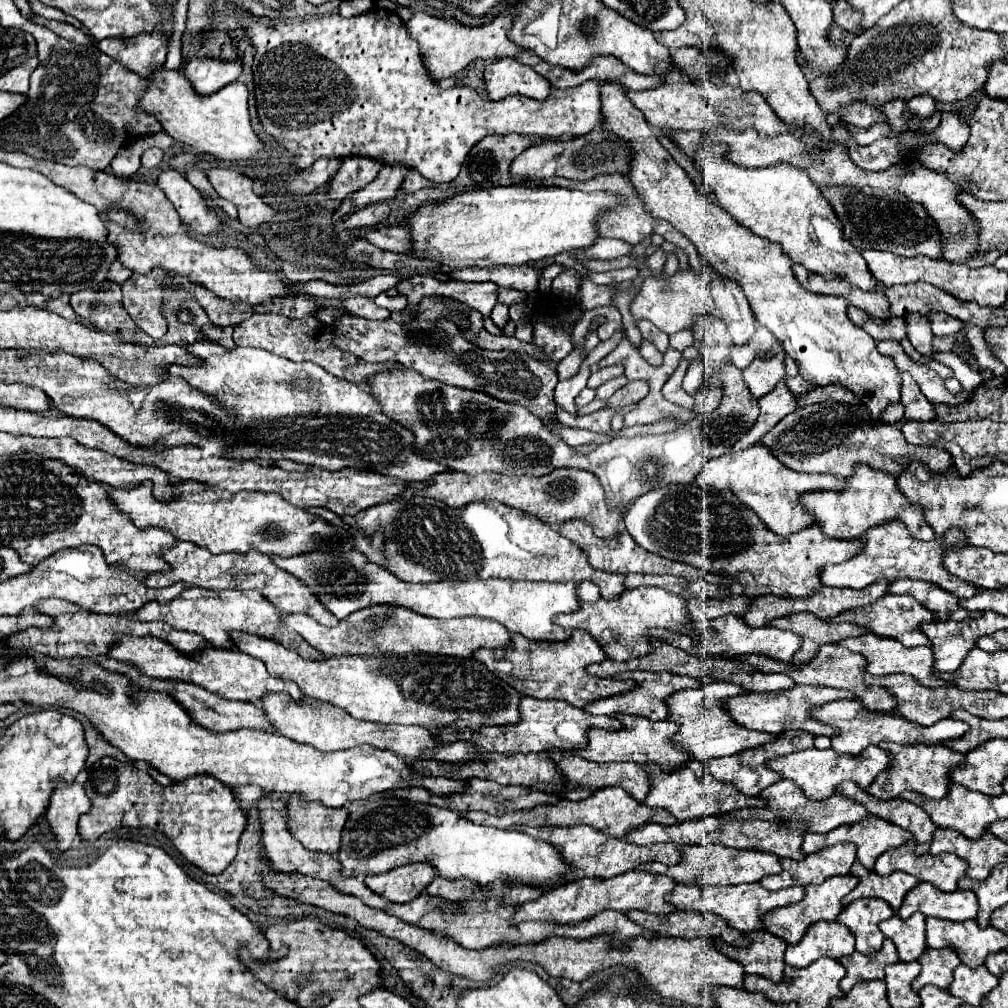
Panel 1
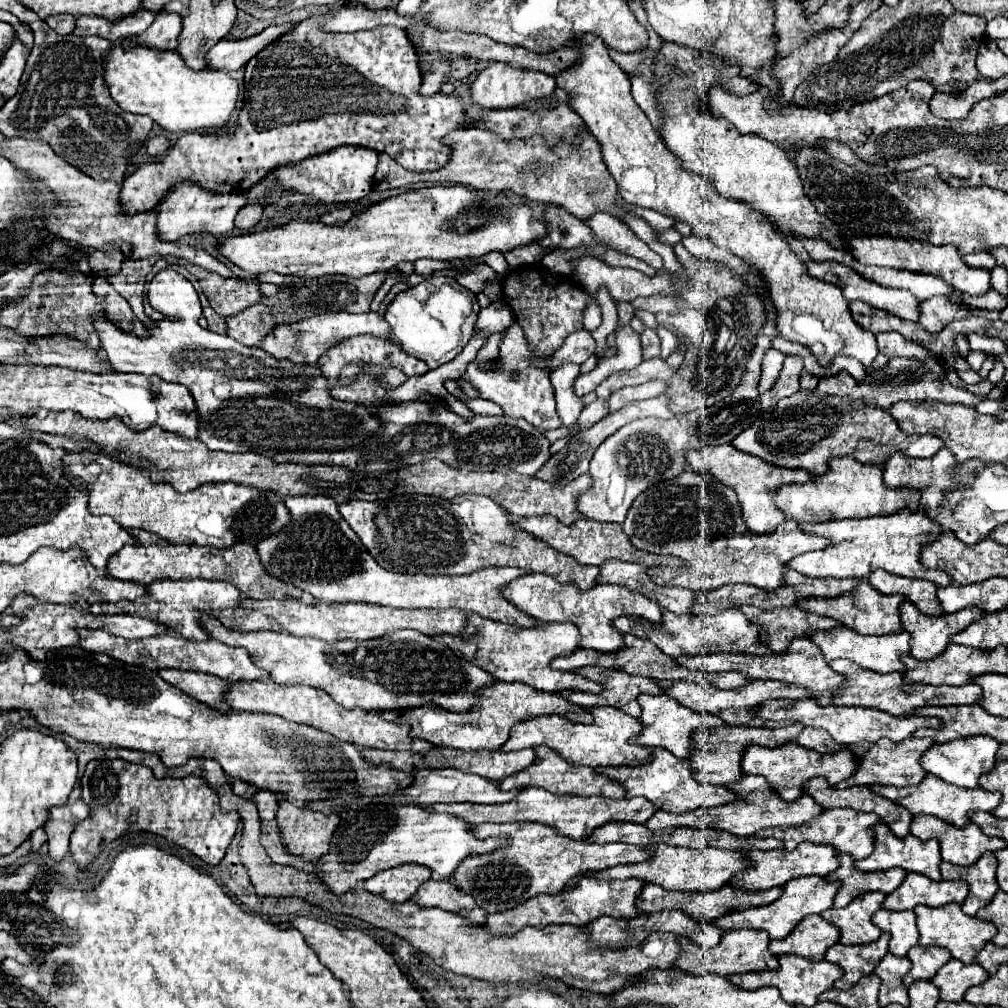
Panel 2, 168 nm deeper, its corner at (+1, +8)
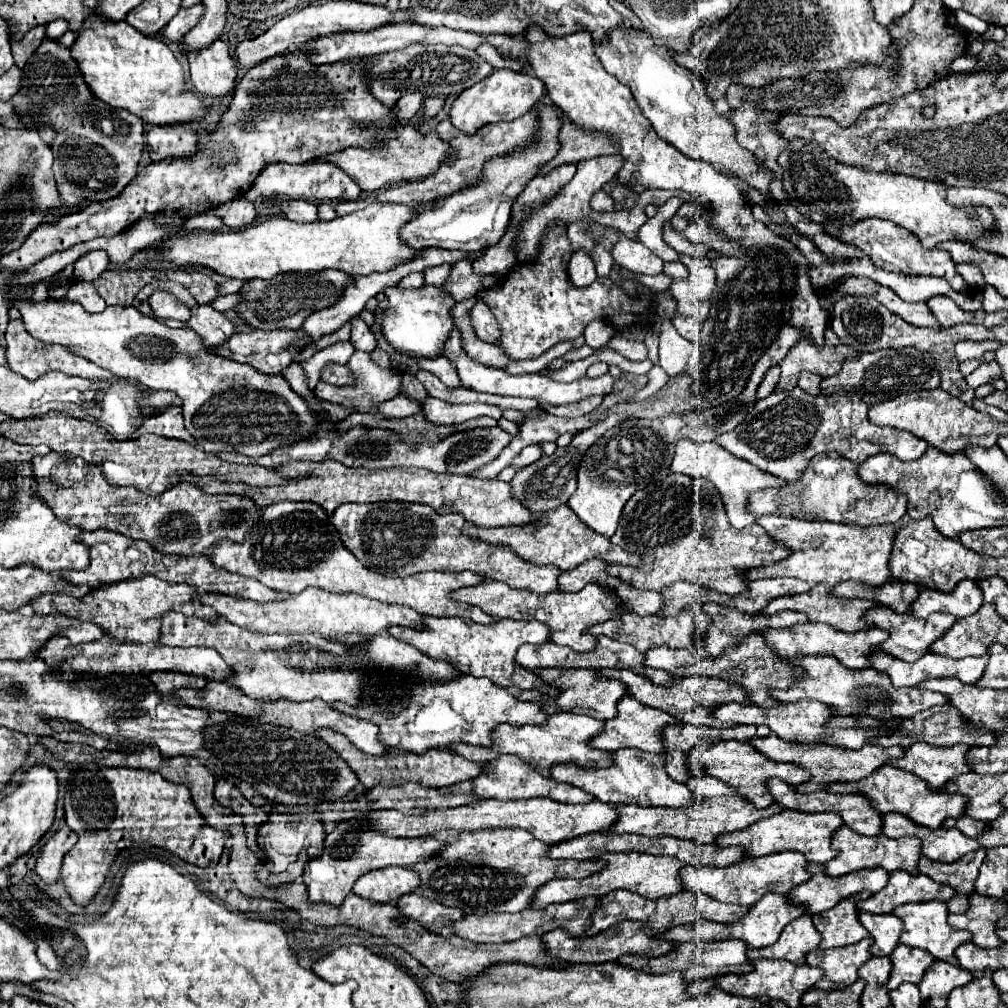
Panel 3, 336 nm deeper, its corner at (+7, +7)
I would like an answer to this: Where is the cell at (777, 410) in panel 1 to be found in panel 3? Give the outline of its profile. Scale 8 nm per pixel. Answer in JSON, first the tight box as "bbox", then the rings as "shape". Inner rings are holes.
{"bbox":[777,327,857,391],"shape":[[[831,327],[825,329],[823,347],[817,347],[811,343],[813,341],[809,337],[803,337],[803,341],[799,341],[799,345],[795,345],[795,349],[791,349],[791,353],[787,353],[787,357],[779,363],[781,381],[777,389],[789,391],[791,387],[795,387],[801,371],[811,371],[821,377],[837,375],[841,371],[841,361],[857,355],[855,349],[843,345],[839,337],[835,337]]]}

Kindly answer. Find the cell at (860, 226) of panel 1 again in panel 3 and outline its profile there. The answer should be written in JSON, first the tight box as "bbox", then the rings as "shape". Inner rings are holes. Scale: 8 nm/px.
{"bbox":[777,141,995,249],"shape":[[[787,141],[785,149],[777,157],[777,163],[783,169],[783,189],[787,191],[791,203],[801,215],[807,215],[821,225],[851,225],[865,217],[887,219],[913,233],[925,249],[933,249],[937,243],[947,239],[965,237],[973,241],[983,231],[991,229],[995,221],[991,211],[985,207],[971,207],[963,211],[947,205],[943,197],[943,183],[919,181],[901,173],[877,173],[855,165],[843,165],[829,159],[827,153],[813,141]]]}

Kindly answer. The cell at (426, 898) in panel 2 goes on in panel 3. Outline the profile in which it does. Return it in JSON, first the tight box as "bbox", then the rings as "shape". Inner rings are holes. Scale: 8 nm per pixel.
{"bbox":[397,893,463,937],"shape":[[[409,893],[409,895],[403,895],[399,901],[397,901],[397,907],[399,907],[399,913],[401,917],[409,917],[409,919],[415,919],[419,921],[429,933],[435,933],[435,935],[443,935],[443,937],[451,937],[453,935],[453,921],[461,919],[463,917],[463,911],[461,909],[455,909],[455,907],[445,907],[445,905],[437,905],[433,901],[427,901],[425,897],[421,897],[419,893]]]}

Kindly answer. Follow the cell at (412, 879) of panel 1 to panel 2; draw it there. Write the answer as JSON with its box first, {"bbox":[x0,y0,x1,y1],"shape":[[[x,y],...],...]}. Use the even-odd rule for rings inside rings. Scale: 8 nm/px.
{"bbox":[363,864,431,902],"shape":[[[403,864],[365,880],[363,888],[389,902],[407,902],[417,888],[431,878],[431,870],[421,864]]]}

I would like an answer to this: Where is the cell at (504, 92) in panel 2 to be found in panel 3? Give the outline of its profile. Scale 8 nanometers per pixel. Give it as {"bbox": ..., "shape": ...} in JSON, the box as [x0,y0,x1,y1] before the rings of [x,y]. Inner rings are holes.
{"bbox":[449,69,545,135],"shape":[[[495,69],[495,73],[487,79],[483,79],[479,85],[473,85],[471,89],[463,91],[449,113],[449,119],[453,123],[455,129],[459,129],[461,133],[473,135],[475,131],[479,131],[483,125],[489,123],[499,123],[499,121],[513,121],[521,115],[525,115],[527,111],[533,109],[533,105],[545,95],[545,85],[527,73],[515,73],[509,69]]]}

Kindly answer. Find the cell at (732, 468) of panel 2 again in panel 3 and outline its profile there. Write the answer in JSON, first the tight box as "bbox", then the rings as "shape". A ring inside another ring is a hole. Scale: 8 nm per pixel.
{"bbox":[671,439,785,529],"shape":[[[681,439],[677,443],[677,451],[675,451],[675,457],[673,457],[673,463],[671,463],[671,471],[673,473],[691,475],[695,479],[711,481],[717,487],[717,491],[721,493],[729,523],[735,529],[743,529],[743,527],[747,527],[747,525],[757,521],[757,517],[753,513],[749,513],[749,509],[747,509],[749,491],[759,491],[759,489],[767,489],[767,487],[783,487],[785,485],[785,481],[779,481],[779,477],[771,477],[769,473],[763,473],[759,467],[735,457],[729,451],[725,451],[715,441],[695,443],[691,439]]]}

